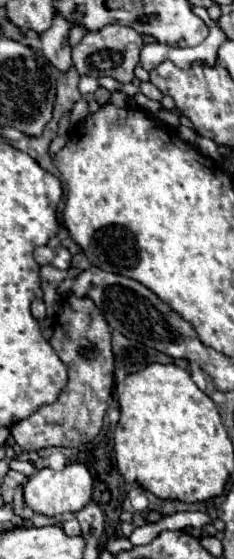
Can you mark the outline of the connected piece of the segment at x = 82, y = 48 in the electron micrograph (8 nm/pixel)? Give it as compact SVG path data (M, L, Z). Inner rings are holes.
M106 25L100 31L90 31L82 37L82 41L72 47L72 63L78 75L88 77L112 77L122 83L130 83L134 79L134 69L140 65L140 51L144 49L144 39L138 31L124 25Z

